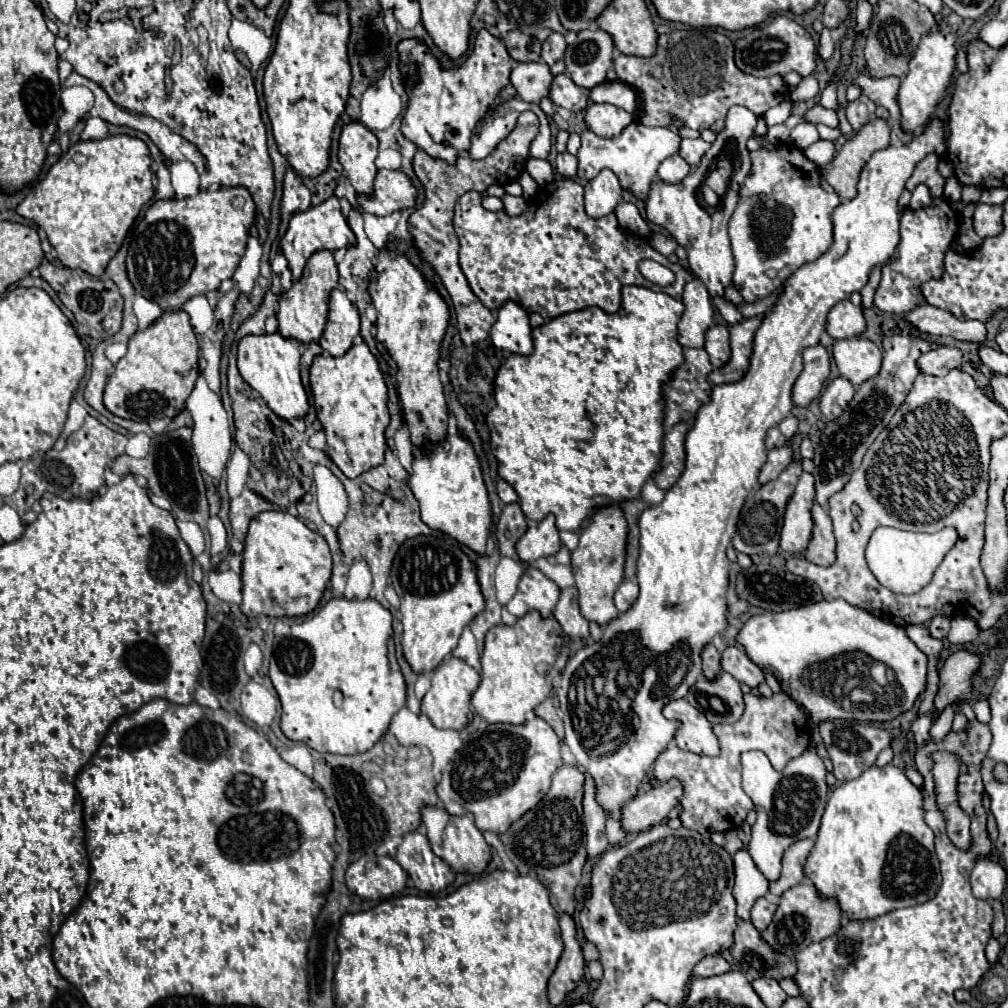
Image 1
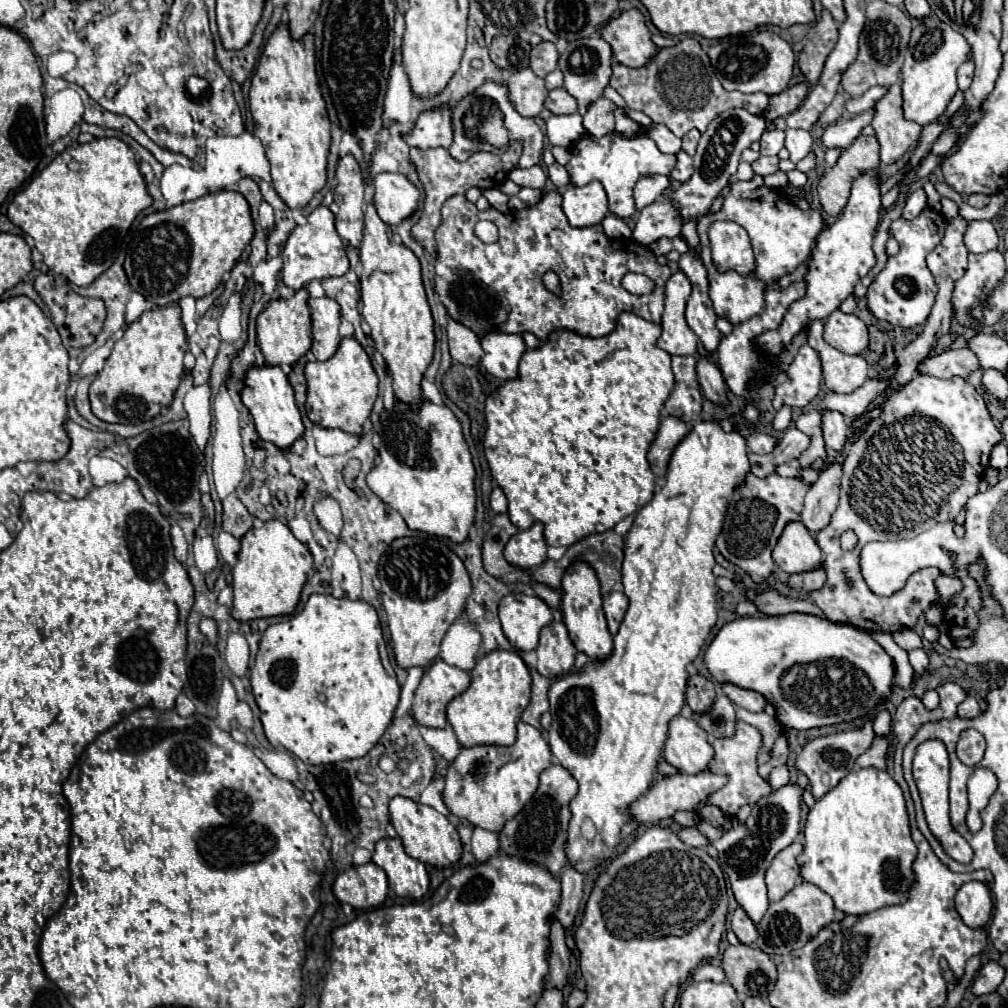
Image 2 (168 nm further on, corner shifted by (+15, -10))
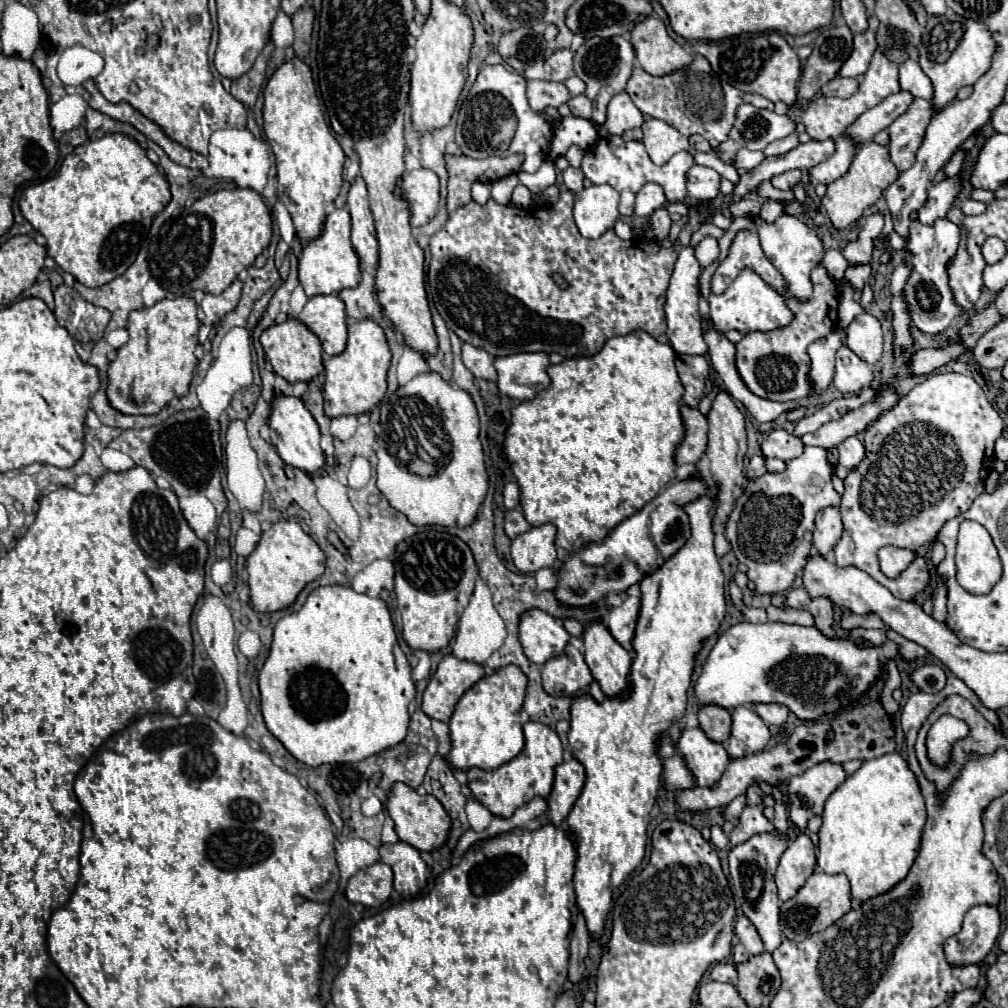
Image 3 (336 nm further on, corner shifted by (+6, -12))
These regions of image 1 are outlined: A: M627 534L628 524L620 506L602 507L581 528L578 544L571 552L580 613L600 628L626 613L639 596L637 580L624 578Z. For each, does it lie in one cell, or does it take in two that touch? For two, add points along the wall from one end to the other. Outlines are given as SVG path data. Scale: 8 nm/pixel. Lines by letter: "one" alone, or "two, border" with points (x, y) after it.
A: two, border (623, 577), (613, 594), (613, 603), (619, 613)

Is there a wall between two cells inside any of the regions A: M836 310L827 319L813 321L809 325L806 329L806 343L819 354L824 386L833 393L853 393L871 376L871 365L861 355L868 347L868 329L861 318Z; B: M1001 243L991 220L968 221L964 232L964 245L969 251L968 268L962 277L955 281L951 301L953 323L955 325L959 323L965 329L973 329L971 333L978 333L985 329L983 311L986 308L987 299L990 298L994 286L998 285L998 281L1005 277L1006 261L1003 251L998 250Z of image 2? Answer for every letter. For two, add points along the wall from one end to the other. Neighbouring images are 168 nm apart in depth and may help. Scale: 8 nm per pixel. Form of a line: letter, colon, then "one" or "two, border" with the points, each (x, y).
A: two, border (824, 320), (822, 337), (829, 344), (849, 354), (860, 354)
B: two, border (997, 250), (993, 248), (980, 253), (969, 252)

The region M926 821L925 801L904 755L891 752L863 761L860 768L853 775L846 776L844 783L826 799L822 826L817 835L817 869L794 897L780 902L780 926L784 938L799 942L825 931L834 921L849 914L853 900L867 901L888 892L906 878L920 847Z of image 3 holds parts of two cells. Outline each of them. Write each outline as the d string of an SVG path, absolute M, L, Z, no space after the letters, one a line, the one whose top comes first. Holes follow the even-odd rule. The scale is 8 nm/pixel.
M896 752L867 759L853 775L839 785L826 799L822 812L822 826L818 831L817 869L823 873L843 874L851 887L852 900L867 901L886 893L906 878L914 863L927 821L925 801L914 772L906 757Z
M816 869L794 897L780 902L780 926L783 936L795 942L804 941L814 933L825 931L834 921L849 914L853 909L852 904L851 887L846 876L830 875Z

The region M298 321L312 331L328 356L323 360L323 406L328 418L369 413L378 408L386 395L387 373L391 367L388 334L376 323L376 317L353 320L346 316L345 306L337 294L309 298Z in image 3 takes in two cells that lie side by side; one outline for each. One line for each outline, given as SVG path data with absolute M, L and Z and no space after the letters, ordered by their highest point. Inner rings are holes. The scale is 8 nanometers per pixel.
M337 294L309 298L298 321L312 331L328 356L340 355L346 349L347 324L345 306Z
M376 317L348 319L346 349L323 360L323 406L328 418L369 413L378 408L387 393L386 378L391 367L389 335L384 335L376 320Z

